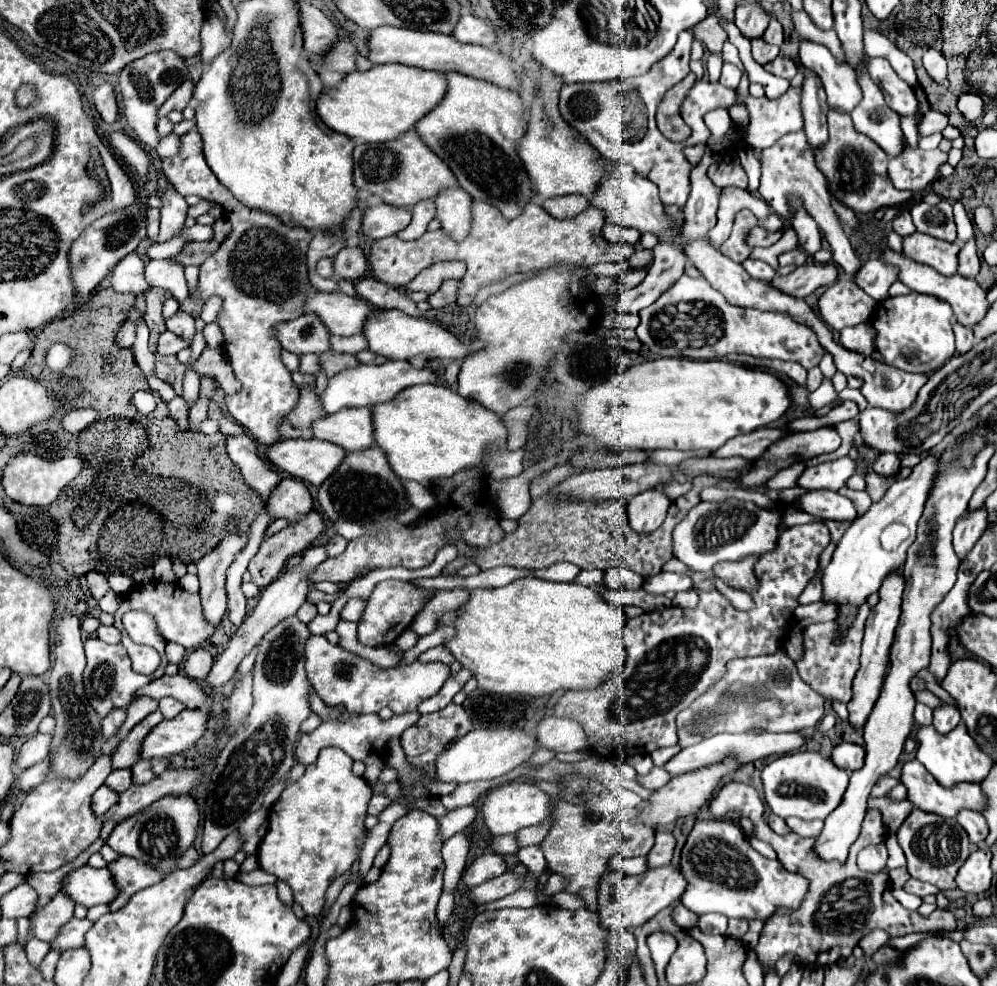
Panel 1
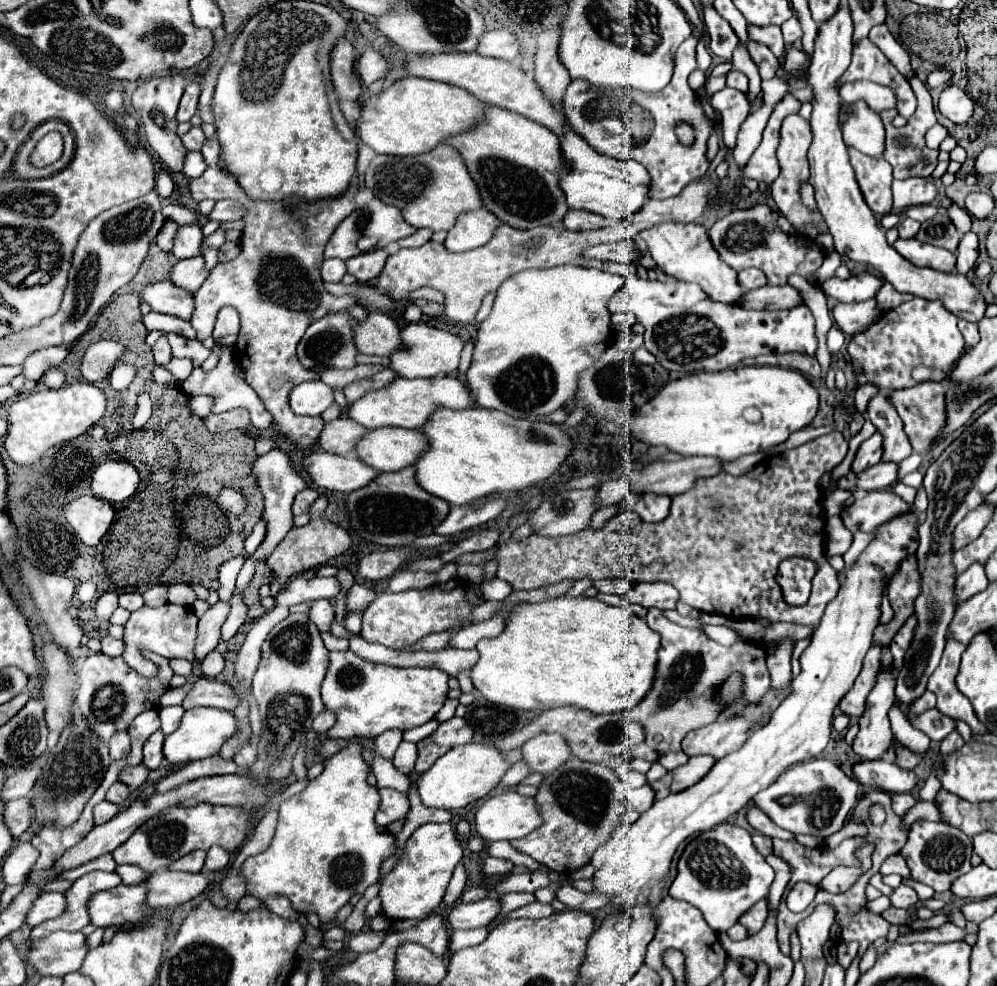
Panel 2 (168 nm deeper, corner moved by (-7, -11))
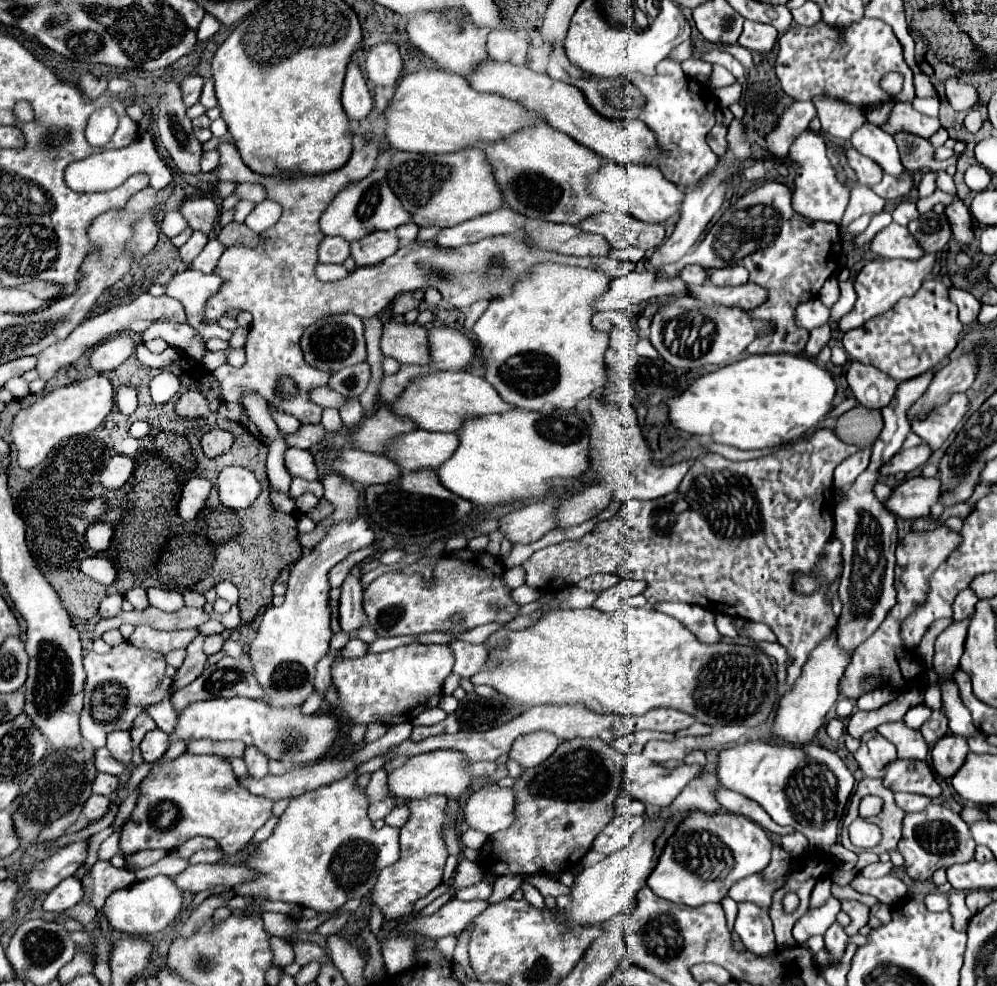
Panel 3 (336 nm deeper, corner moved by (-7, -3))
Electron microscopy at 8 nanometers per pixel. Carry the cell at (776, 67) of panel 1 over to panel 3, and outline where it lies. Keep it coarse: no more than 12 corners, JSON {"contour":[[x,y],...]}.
{"contour":[[744,21],[738,45],[768,57],[778,39],[770,25]]}

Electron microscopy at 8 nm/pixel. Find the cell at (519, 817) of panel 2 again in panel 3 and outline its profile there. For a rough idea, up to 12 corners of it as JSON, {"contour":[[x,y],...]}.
{"contour":[[486,785],[466,801],[470,827],[492,835],[514,823],[514,789]]}

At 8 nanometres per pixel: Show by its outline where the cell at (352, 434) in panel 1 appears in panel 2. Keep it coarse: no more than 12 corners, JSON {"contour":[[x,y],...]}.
{"contour":[[382,427],[356,455],[386,473],[414,465],[428,441],[420,431]]}

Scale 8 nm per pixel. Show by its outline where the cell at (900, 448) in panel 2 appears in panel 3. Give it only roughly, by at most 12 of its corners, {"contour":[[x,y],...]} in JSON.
{"contour":[[850,363],[846,377],[858,403],[890,405],[898,383],[880,369]]}

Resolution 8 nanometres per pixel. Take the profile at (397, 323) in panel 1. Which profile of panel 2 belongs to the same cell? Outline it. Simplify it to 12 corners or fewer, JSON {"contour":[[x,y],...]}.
{"contour":[[410,323],[390,357],[400,377],[458,371],[460,337]]}

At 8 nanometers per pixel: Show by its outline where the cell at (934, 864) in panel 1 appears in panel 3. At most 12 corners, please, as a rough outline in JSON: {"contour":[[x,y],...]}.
{"contour":[[930,803],[904,817],[906,873],[928,881],[972,861],[974,839],[958,813]]}

